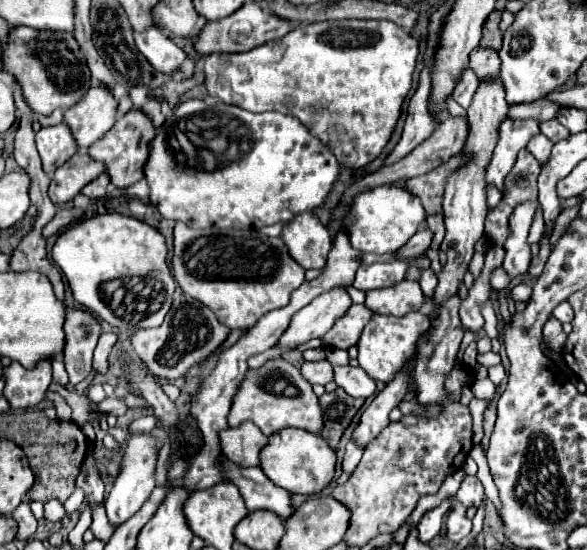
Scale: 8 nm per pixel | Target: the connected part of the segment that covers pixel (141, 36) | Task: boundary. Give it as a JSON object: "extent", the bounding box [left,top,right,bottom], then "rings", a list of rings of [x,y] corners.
{"extent":[134,27,186,75],"rings":[[[150,27],[146,31],[134,31],[134,41],[138,51],[160,73],[170,75],[186,59],[184,51],[176,47],[158,27]]]}

